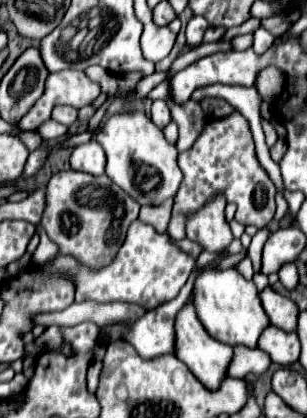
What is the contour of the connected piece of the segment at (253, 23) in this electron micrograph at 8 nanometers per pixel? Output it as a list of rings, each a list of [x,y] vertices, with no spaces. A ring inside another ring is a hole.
[[[250,18],[247,21],[245,21],[243,24],[241,24],[240,26],[236,26],[236,27],[228,29],[221,40],[228,41],[237,35],[242,35],[242,34],[255,31],[256,29],[260,27],[260,22],[261,22],[261,19],[259,18]]]

